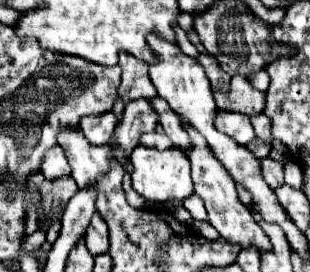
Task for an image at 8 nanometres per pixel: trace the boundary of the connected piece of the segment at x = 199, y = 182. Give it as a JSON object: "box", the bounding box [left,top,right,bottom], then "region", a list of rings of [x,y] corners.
{"box":[186,126,272,252],"region":[[[186,126],[186,132],[194,144],[194,150],[190,152],[190,162],[192,162],[192,180],[194,180],[194,192],[204,200],[204,206],[208,210],[208,220],[210,224],[220,232],[220,236],[224,240],[232,240],[232,244],[240,244],[240,248],[258,248],[258,250],[264,250],[264,252],[272,252],[272,244],[266,236],[266,232],[258,226],[258,222],[254,220],[252,212],[248,206],[244,206],[240,200],[238,200],[238,194],[236,194],[236,184],[234,180],[228,176],[228,172],[224,172],[224,168],[220,166],[220,162],[212,156],[212,152],[208,150],[204,138],[190,126]]]}

